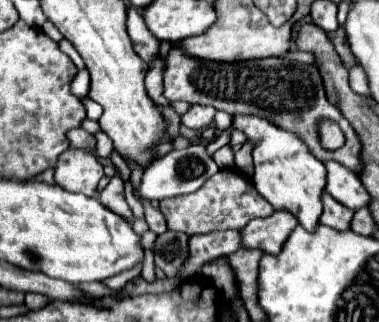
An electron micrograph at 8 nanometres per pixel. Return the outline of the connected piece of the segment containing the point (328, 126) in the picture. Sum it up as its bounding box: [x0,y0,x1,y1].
[319,118,345,150]

